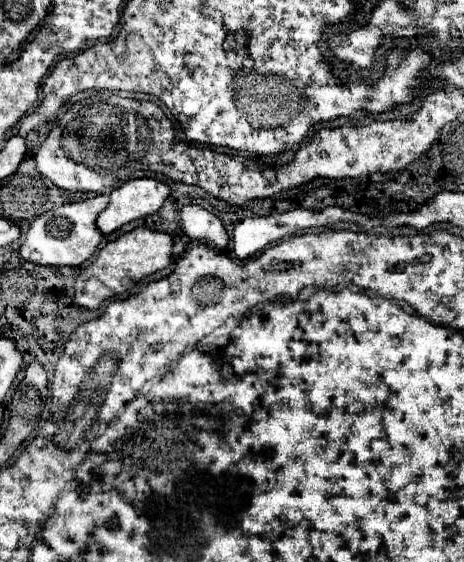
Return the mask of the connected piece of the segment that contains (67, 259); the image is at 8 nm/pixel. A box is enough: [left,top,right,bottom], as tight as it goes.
[18,194,108,266]

